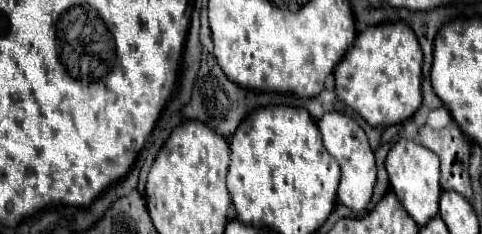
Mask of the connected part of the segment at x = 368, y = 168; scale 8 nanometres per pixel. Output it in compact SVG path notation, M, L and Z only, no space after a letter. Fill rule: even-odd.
M330 111L324 113L324 117L318 121L322 139L324 139L324 147L328 149L328 153L338 161L340 169L342 169L342 179L338 185L338 199L354 209L354 211L362 211L370 197L372 197L372 187L376 183L376 165L374 165L374 153L372 147L368 143L368 137L364 133L364 129L350 117L338 113L338 111Z

